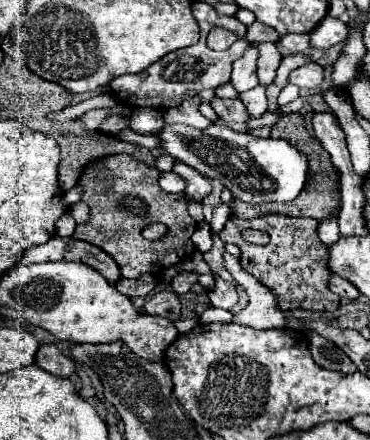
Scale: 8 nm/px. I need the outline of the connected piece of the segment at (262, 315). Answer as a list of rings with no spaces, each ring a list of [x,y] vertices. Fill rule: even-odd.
[[[224,252],[224,266],[226,270],[232,274],[232,278],[246,290],[250,302],[248,306],[234,316],[234,322],[244,324],[244,326],[252,326],[252,328],[282,328],[282,320],[284,320],[284,312],[276,308],[274,304],[274,296],[270,296],[270,292],[266,292],[266,288],[262,288],[258,282],[252,280],[252,276],[248,272],[244,272],[238,264],[238,260],[234,256],[230,256],[228,252]]]

